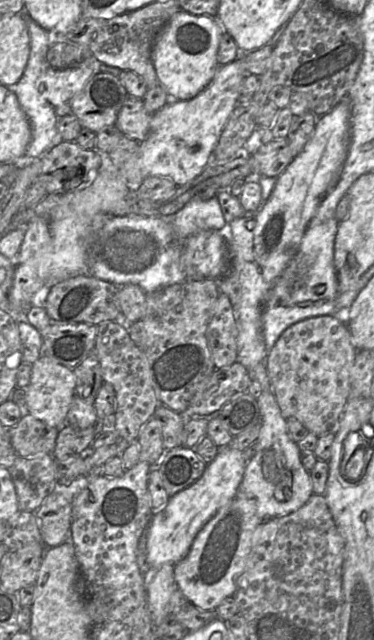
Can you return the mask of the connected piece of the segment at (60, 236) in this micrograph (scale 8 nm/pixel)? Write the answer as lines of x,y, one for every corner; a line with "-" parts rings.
239,57
232,63
229,63
223,66
219,66
211,83
197,96
195,96
194,98
190,100
184,100
184,101
170,100
164,107
162,107
159,111
157,111
155,114
152,115
152,118
150,121
150,127
149,127
149,134
144,141
140,142
139,150
137,154
132,156
122,166
114,166
108,154
101,153
102,164
98,171
98,175
95,178
95,181
90,185
88,185
88,183
85,182
81,184
78,188
75,188
65,193
61,193
62,197
60,199
60,203
53,209
51,217
50,217
50,221
49,221
49,227
50,227
50,232
51,232
51,252
48,254
44,254
40,258
40,261
37,267
38,276
43,281
43,285
44,285
43,294
46,293
48,290
50,290
51,287
53,287
55,284
61,281
64,281
66,279
69,279
69,278
72,278
78,275
88,274
88,265
87,265
87,240
88,238
103,225
103,223
106,221
107,218
109,218
109,212
110,210
112,210
112,207
114,207
119,200
123,199
128,192
137,191
140,185
142,184
142,182
147,177
153,177
153,176
164,177
164,178
171,179
177,186
183,186
193,181
196,177
198,177
204,171
205,167
207,166
208,159
219,141
222,130
224,129
231,113
233,112
235,107
238,105
238,98
240,96
241,86
242,86
243,80
246,75
247,75
247,72
244,69
244,63
242,60
239,59

